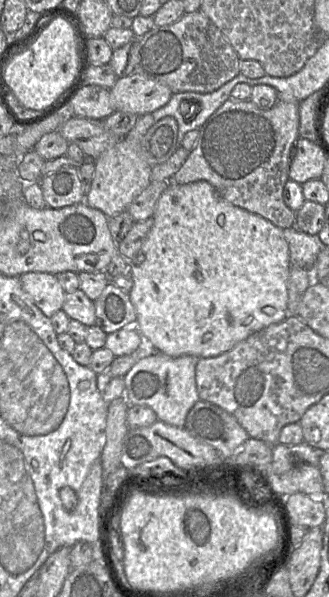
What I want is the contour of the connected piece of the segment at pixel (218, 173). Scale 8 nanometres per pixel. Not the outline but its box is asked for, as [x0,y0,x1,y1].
[167,99,299,230]

